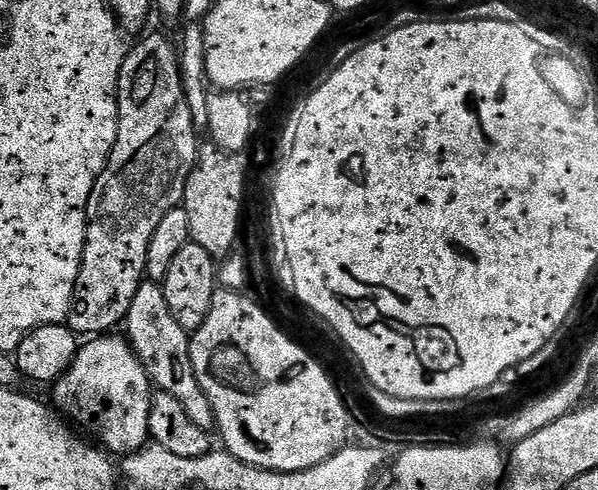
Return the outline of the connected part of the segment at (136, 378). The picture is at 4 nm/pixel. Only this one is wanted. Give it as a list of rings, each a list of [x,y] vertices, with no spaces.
[[[119,334],[96,335],[78,349],[71,364],[54,381],[54,407],[108,453],[130,454],[148,443],[151,435],[149,410],[153,385],[130,343],[122,335],[115,335]]]

